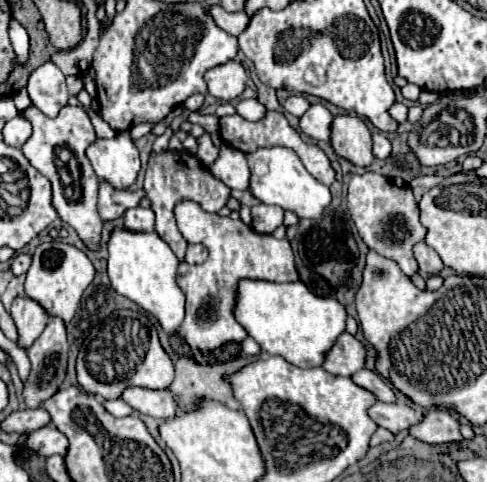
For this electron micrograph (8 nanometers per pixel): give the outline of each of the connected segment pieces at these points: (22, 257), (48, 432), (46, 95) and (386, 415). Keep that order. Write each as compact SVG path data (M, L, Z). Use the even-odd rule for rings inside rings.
M24 252L14 254L14 258L12 258L12 272L14 272L16 276L28 272L28 268L30 268L30 260L32 260L30 254L24 254Z
M48 424L44 428L38 428L36 432L26 434L24 448L32 450L38 456L44 456L44 458L48 458L52 454L64 456L66 450L68 450L68 438L62 432L58 432L52 424Z
M44 62L32 72L26 88L28 88L32 104L50 118L54 118L58 110L66 106L68 96L70 96L66 90L64 74L52 62Z
M376 402L370 410L368 416L372 416L372 420L390 430L390 432L400 432L400 430L408 430L412 424L416 424L420 418L418 414L406 406L406 404L384 404L384 402Z

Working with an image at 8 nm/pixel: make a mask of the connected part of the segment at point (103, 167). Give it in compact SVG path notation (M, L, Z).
M128 132L118 134L112 140L98 138L92 146L88 146L86 156L90 158L98 178L108 180L116 188L128 188L134 184L140 170L138 148Z

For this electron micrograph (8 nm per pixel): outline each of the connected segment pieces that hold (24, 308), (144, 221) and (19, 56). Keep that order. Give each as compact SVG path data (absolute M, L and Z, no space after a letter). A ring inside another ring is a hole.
M18 296L10 308L10 314L18 326L18 346L30 348L32 342L42 334L48 324L48 312L36 304L36 300L28 300L28 296Z
M142 206L130 208L124 214L124 226L128 230L134 230L134 232L152 232L154 230L152 210L150 208L142 208Z
M12 18L10 22L10 40L12 40L12 48L14 48L14 64L16 66L24 66L28 60L28 34L24 30L24 26Z

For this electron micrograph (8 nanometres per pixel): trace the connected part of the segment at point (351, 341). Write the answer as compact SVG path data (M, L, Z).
M342 332L336 338L336 344L324 356L322 368L330 374L352 376L360 368L364 368L364 346L352 334Z

